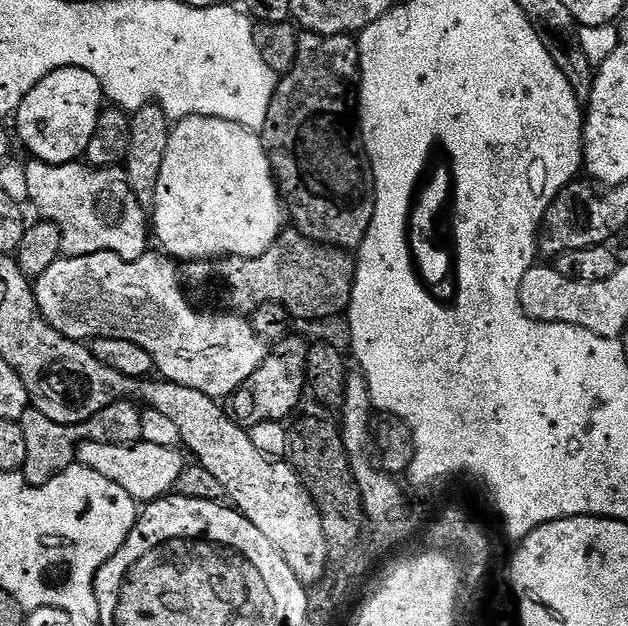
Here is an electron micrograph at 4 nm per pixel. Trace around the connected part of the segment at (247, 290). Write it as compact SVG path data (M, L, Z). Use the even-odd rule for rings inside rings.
M285 231L281 233L280 238L277 239L270 247L270 251L266 251L260 257L209 257L207 261L190 261L183 266L182 269L182 285L189 294L201 297L204 301L209 301L209 306L215 307L220 311L227 311L237 315L249 315L264 303L278 303L286 309L289 318L295 319L296 317L300 321L324 321L327 317L336 317L345 312L348 308L348 304L352 301L352 284L356 278L356 262L347 252L333 249L327 245L317 245L316 242L308 240L307 237L303 237L298 231Z

